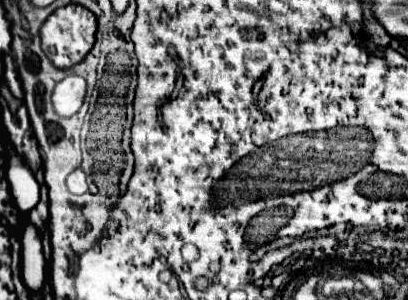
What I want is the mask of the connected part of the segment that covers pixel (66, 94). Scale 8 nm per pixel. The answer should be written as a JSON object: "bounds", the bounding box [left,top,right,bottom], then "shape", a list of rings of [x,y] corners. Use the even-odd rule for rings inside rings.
{"bounds":[51,75,87,117],"shape":[[[71,75],[71,77],[65,77],[63,81],[59,81],[53,91],[53,97],[51,97],[55,113],[59,117],[75,115],[83,105],[85,89],[87,89],[87,85],[85,85],[83,77],[79,77],[79,75]]]}

